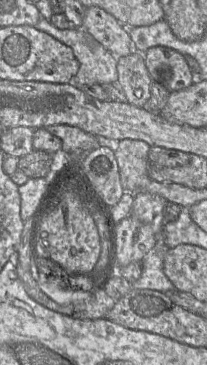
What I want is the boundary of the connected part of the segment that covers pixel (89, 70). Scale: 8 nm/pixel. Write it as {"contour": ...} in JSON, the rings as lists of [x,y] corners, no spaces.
{"contour":[[[44,17],[40,18],[35,28],[48,33],[73,50],[80,67],[70,84],[83,87],[117,83],[117,57],[87,31],[75,27],[58,29]]]}

